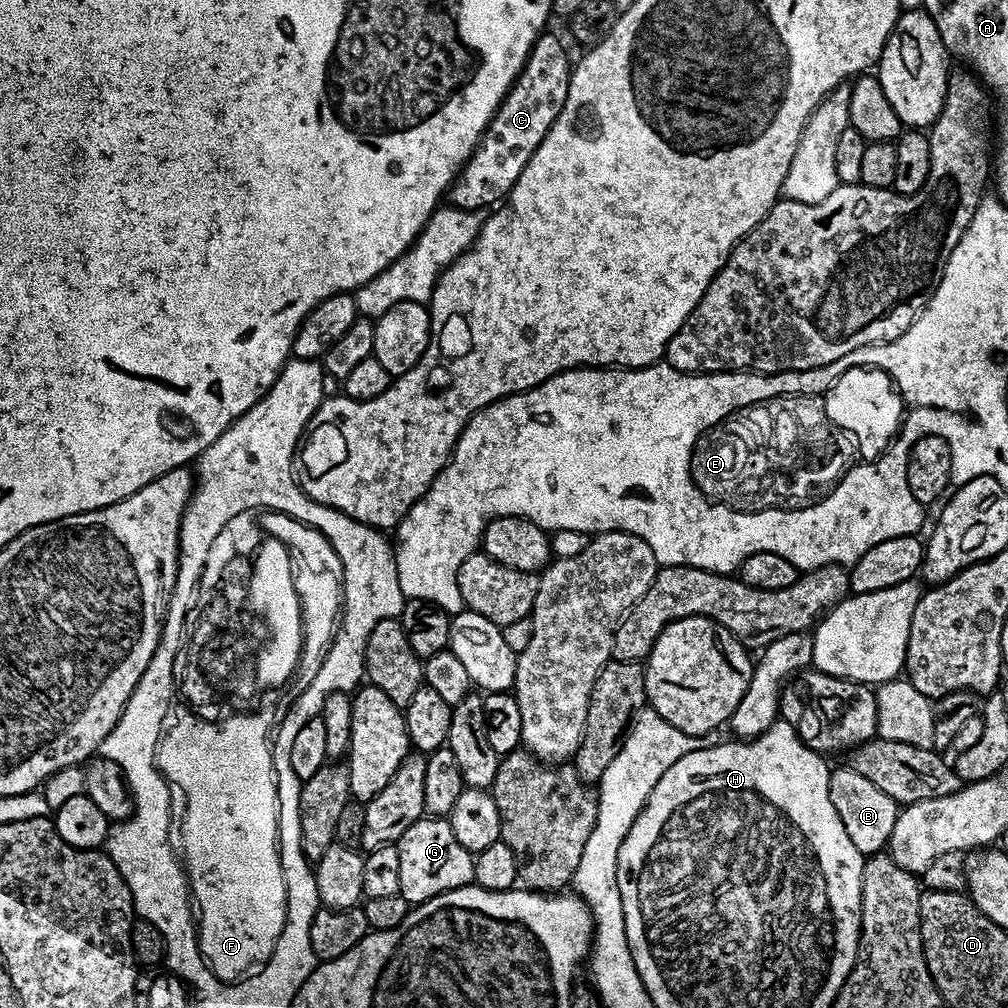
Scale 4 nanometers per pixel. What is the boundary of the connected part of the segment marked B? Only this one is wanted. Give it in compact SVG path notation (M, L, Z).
M850 766L833 767L828 774L830 786L830 802L834 802L834 810L838 810L838 818L842 818L842 826L846 826L846 834L850 834L850 842L858 846L858 850L866 858L883 853L888 847L888 839L894 830L894 822L898 805L891 800L870 778L862 778L858 770Z

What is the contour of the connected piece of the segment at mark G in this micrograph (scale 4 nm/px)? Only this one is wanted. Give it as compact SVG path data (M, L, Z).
M422 818L418 822L414 822L414 826L410 826L406 830L406 834L402 834L402 838L396 841L395 845L401 869L399 895L406 898L409 906L421 904L438 894L449 892L455 888L469 887L475 881L474 866L476 862L473 853L468 852L466 846L462 846L462 842L458 842L458 838L454 838L454 830L447 819Z

